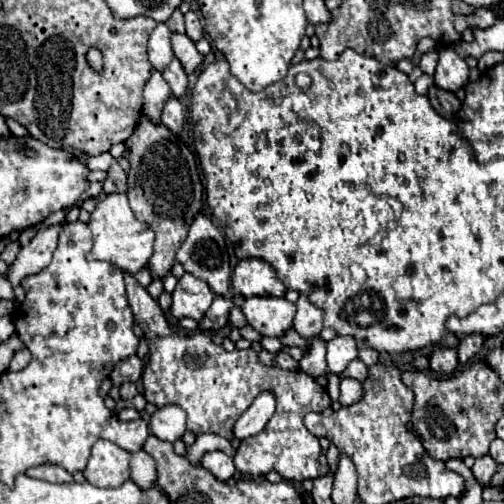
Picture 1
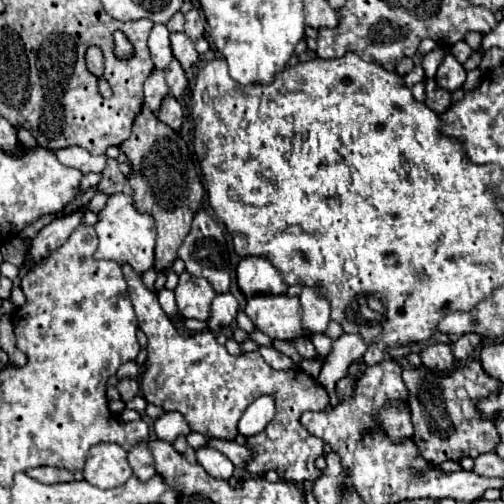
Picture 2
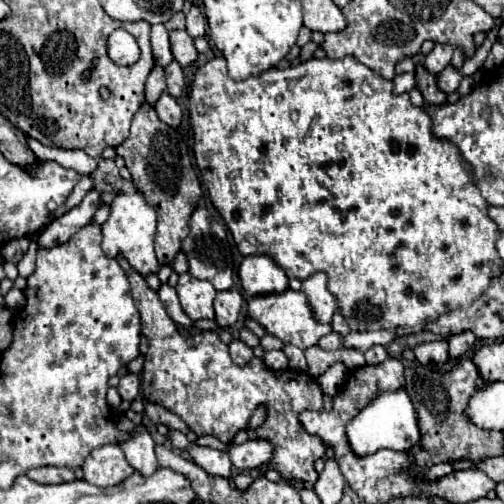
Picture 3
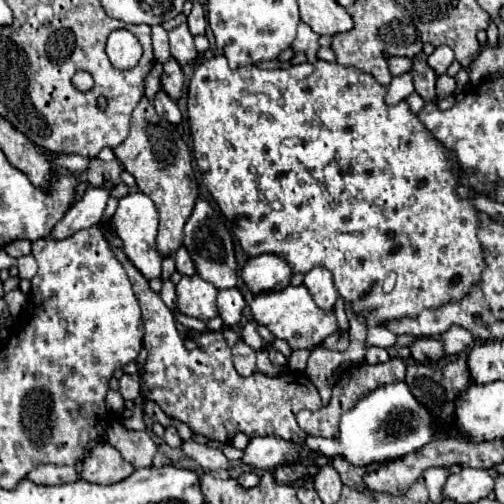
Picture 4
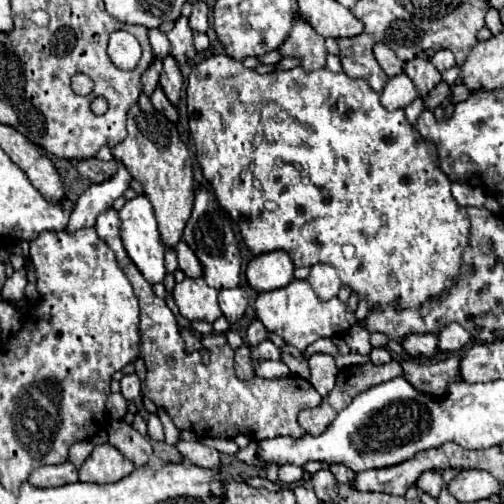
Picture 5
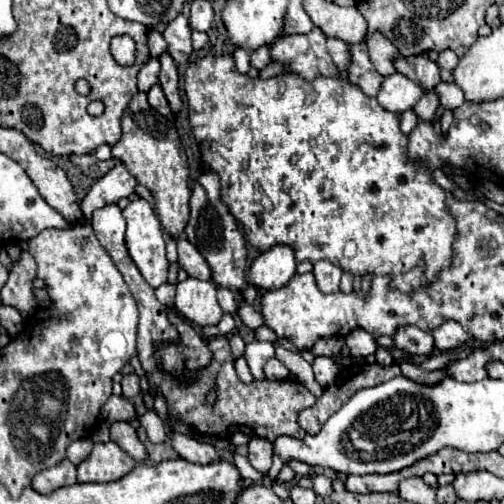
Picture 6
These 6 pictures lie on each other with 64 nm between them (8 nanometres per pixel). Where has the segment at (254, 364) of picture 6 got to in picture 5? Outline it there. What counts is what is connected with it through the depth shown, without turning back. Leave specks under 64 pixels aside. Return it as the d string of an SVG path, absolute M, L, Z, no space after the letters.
M264 340L264 342L258 344L256 348L252 348L252 356L254 356L254 360L258 360L258 358L276 360L276 356L280 356L280 348L274 346L270 340Z

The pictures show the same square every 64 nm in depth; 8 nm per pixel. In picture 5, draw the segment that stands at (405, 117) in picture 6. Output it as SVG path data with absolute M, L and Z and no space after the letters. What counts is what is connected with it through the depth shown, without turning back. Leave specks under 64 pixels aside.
M416 98L414 102L410 102L408 106L406 106L406 118L408 118L408 122L416 122L418 120L418 116L420 116L420 112L424 110L424 106L422 106L422 98Z

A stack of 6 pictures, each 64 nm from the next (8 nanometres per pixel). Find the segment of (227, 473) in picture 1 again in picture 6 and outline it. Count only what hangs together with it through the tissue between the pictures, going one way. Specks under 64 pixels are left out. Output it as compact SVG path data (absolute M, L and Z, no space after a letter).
M176 432L172 436L172 448L188 462L194 462L194 464L210 464L218 458L216 454L216 448L212 444L206 444L206 442L200 442L196 438L190 438L186 434L180 434Z

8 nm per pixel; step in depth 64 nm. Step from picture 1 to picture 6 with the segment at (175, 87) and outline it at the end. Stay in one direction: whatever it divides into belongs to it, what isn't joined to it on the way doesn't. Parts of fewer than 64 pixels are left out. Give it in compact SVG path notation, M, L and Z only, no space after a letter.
M164 52L160 56L160 64L162 64L162 70L160 70L160 86L170 102L170 108L174 112L178 112L182 108L182 100L180 100L180 78L178 78L178 68L176 68L176 62L172 60L172 56L168 52Z

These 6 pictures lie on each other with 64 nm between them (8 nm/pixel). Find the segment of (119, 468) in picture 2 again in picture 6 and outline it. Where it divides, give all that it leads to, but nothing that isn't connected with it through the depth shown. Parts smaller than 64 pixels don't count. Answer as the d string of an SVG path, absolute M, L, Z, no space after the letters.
M94 444L92 454L78 466L78 482L112 482L126 476L136 466L118 444Z

